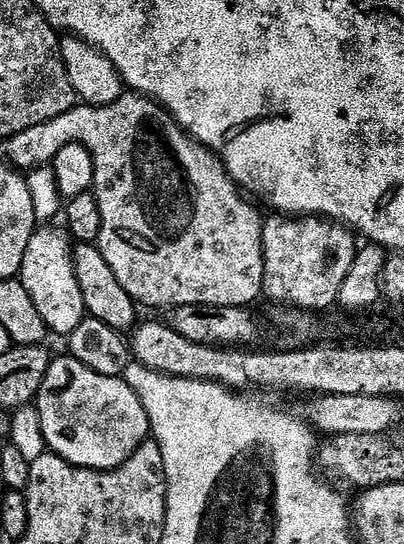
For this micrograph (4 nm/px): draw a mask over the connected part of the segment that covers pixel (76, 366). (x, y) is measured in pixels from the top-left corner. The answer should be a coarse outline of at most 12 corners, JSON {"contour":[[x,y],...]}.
{"contour":[[53,360],[34,400],[47,450],[115,471],[150,439],[123,378]]}

